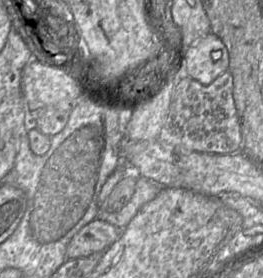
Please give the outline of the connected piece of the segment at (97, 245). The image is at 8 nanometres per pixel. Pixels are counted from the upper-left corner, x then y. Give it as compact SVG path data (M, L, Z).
M100 218L82 227L70 240L66 249L66 259L89 256L104 252L121 237L121 230Z

